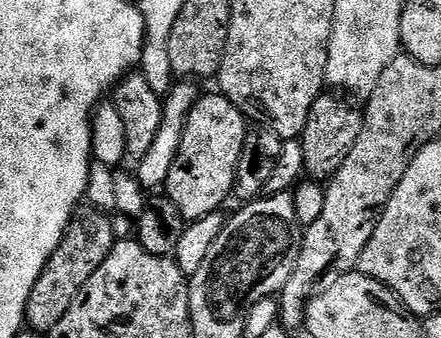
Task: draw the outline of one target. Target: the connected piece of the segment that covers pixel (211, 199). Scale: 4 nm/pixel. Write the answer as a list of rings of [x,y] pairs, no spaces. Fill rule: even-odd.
[[[213,92],[207,97],[206,94],[199,96],[192,107],[180,139],[176,163],[172,163],[172,171],[168,171],[164,186],[165,196],[180,207],[180,215],[184,215],[188,223],[219,212],[223,208],[221,205],[231,200],[236,167],[248,132],[247,114],[223,97],[221,92]]]

